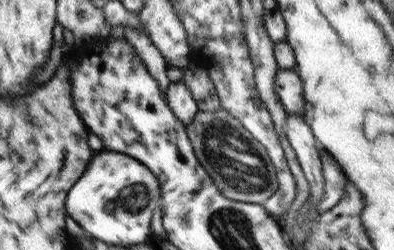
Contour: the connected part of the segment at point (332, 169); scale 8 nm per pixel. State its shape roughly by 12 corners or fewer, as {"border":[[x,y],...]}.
{"border":[[319,146],[324,193],[316,210],[336,206],[348,178],[335,158]]}

